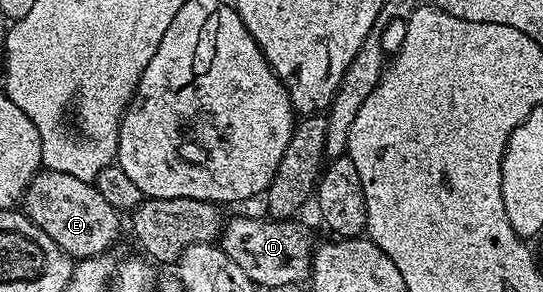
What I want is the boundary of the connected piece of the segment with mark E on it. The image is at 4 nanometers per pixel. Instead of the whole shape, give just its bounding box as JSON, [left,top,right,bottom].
[25,170,122,261]

